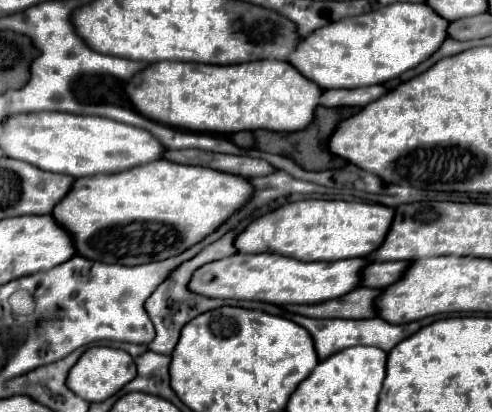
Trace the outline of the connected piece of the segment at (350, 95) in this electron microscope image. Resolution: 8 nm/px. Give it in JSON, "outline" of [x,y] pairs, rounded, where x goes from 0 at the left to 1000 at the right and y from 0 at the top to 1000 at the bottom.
{"outline":[[[778,206],[770,211],[742,211],[742,216],[673,216],[661,218],[652,235],[652,255],[669,262],[693,260],[742,260],[770,235],[778,235],[787,216]]]}

